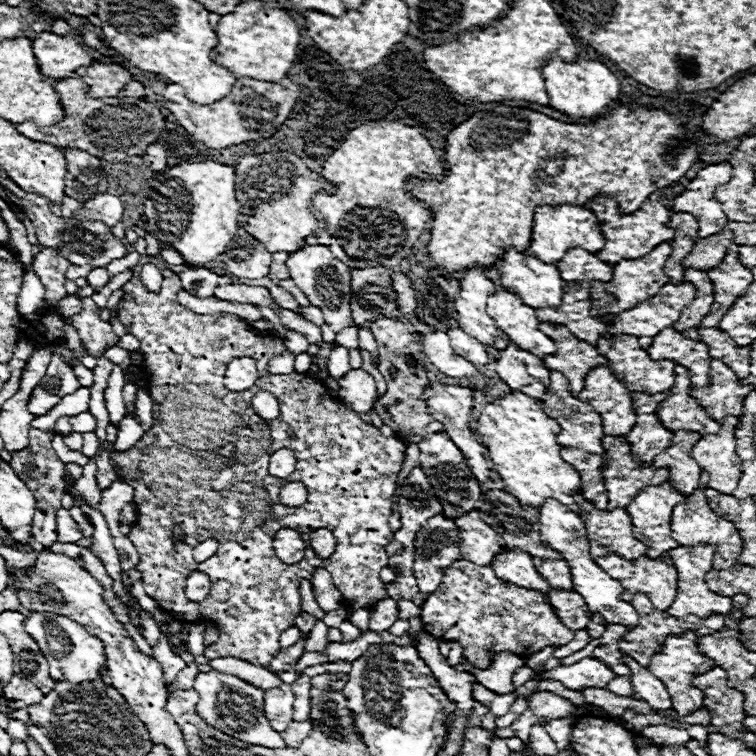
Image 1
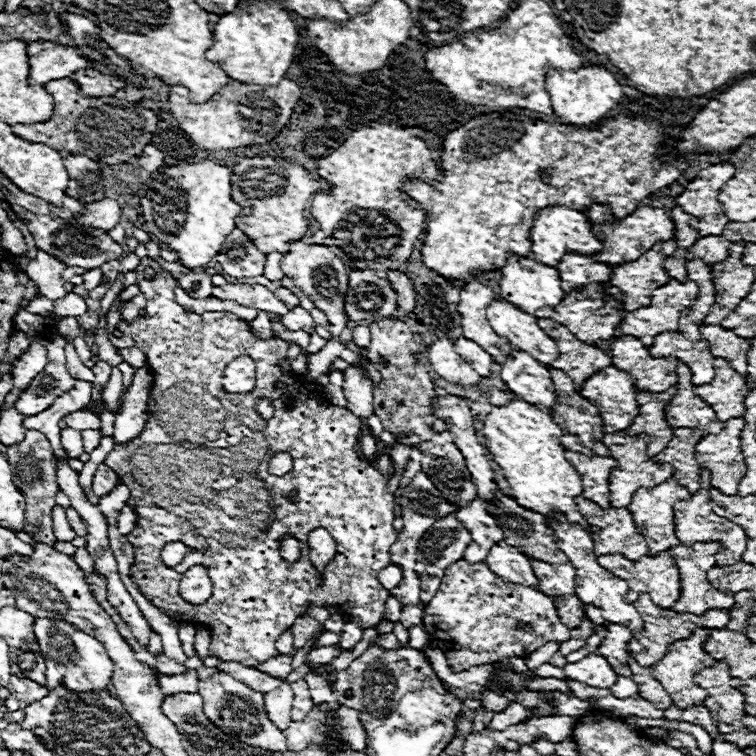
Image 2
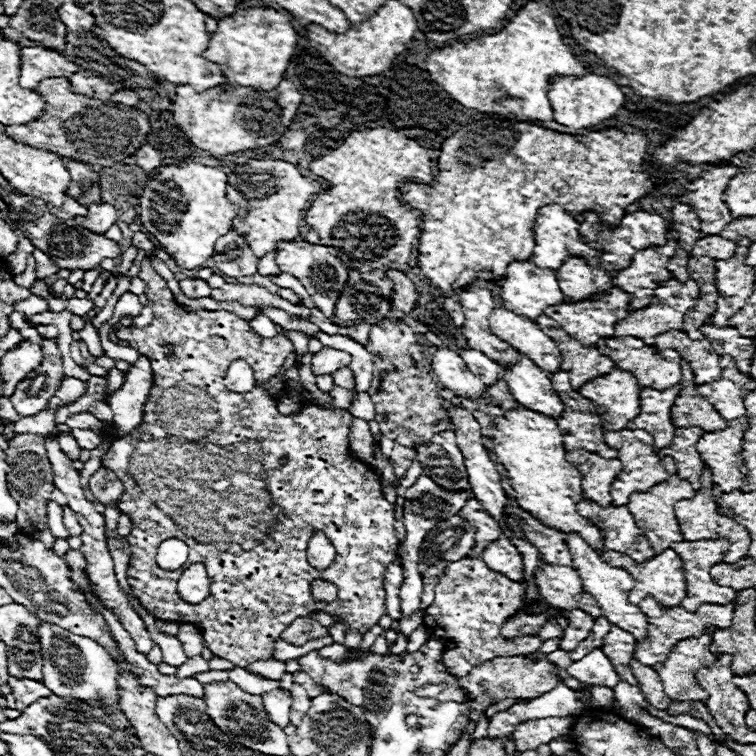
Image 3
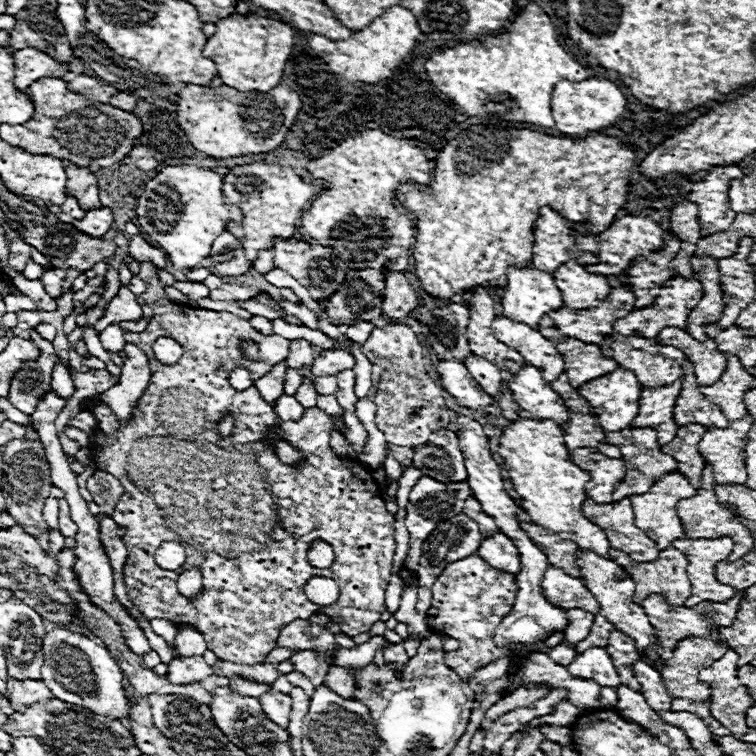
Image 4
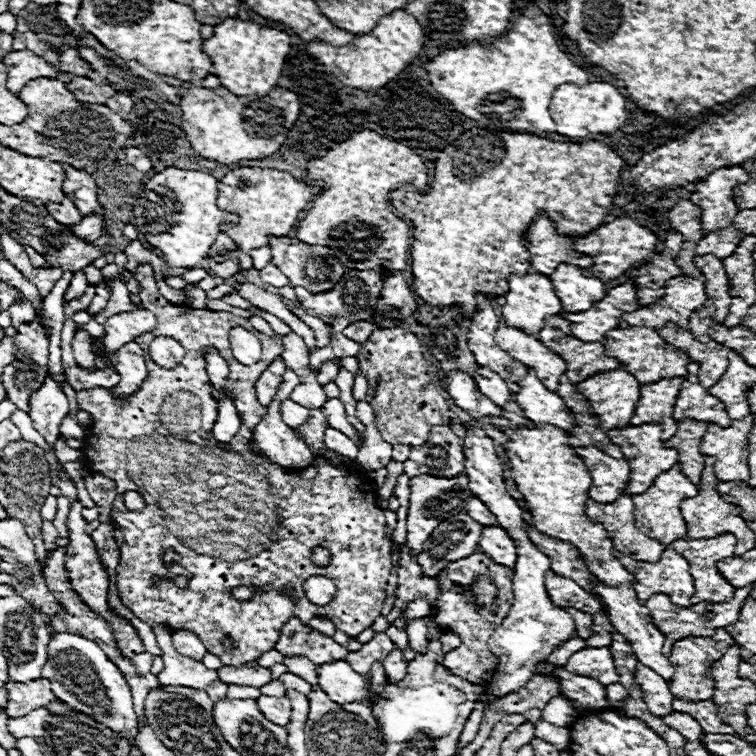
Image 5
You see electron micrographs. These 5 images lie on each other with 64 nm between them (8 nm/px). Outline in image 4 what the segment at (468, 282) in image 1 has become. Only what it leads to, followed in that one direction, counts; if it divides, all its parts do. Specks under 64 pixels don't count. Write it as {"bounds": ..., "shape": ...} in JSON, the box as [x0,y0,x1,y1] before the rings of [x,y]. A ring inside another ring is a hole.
{"bounds":[466,288,524,374],"shape":[[[476,288],[466,300],[466,306],[470,310],[470,322],[466,328],[466,336],[468,336],[468,344],[472,352],[496,364],[500,370],[516,374],[524,366],[524,360],[516,350],[508,348],[506,344],[498,342],[492,336],[490,324],[496,316],[494,314],[496,310],[494,310],[494,300],[490,298],[490,294],[484,288]]]}

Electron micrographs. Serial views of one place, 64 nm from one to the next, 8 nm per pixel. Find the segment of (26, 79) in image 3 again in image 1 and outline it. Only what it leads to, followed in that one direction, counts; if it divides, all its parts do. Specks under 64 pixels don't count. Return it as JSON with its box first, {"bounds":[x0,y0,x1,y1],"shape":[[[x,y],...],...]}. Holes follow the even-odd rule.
{"bounds":[34,32,94,78],"shape":[[[40,32],[34,40],[34,56],[46,78],[66,78],[76,68],[94,64],[94,56],[86,50],[78,36],[58,36],[52,32]]]}

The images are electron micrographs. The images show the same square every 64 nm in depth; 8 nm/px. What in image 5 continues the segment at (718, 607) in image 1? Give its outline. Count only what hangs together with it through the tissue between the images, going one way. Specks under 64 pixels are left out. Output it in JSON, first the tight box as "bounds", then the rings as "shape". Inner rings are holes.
{"bounds":[670,534,736,604],"shape":[[[722,534],[722,536],[716,536],[716,538],[684,538],[684,540],[674,540],[670,544],[672,548],[676,548],[676,552],[684,554],[688,564],[690,564],[690,572],[692,572],[692,578],[696,580],[696,592],[692,596],[692,604],[700,604],[700,602],[724,602],[724,600],[730,600],[732,598],[732,592],[734,592],[734,586],[730,586],[722,576],[720,572],[716,570],[716,562],[728,558],[734,554],[734,546],[736,546],[736,538],[732,534]]]}

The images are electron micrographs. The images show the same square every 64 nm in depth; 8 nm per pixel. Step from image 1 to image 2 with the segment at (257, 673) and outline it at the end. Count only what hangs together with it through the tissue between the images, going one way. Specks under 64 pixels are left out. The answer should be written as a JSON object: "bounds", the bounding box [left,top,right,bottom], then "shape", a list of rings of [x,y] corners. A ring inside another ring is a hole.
{"bounds":[216,660,284,692],"shape":[[[222,660],[218,666],[216,666],[220,672],[226,672],[226,674],[230,674],[232,678],[236,678],[236,680],[242,680],[244,684],[248,684],[250,688],[256,688],[256,690],[260,690],[260,692],[268,692],[268,690],[272,690],[272,688],[278,688],[284,680],[276,680],[276,678],[272,678],[272,676],[266,676],[264,672],[260,672],[260,670],[256,670],[256,668],[252,668],[252,666],[244,666],[244,664],[240,664],[240,662],[226,662],[226,660]]]}

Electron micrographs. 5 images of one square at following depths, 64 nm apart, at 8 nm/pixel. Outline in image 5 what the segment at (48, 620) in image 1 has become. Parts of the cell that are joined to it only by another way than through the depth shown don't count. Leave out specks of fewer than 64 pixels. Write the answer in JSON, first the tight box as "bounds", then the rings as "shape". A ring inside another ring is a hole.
{"bounds":[42,632,138,746],"shape":[[[68,632],[52,634],[48,640],[48,660],[42,668],[42,676],[52,680],[52,692],[58,700],[66,702],[78,712],[92,716],[96,722],[108,728],[126,734],[126,738],[134,746],[138,718],[132,706],[130,686],[126,684],[126,678],[116,668],[116,664],[108,660],[104,650],[96,642]]]}

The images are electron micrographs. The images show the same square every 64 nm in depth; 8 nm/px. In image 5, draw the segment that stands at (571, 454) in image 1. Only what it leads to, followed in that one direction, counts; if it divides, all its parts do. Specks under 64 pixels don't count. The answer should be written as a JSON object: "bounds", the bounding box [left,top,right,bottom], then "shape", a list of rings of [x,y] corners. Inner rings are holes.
{"bounds":[576,446,630,504],"shape":[[[596,446],[576,448],[576,454],[584,460],[588,472],[592,472],[592,488],[588,490],[588,496],[592,500],[600,500],[602,504],[616,500],[628,484],[630,476],[628,462],[624,458],[616,460],[600,452]]]}

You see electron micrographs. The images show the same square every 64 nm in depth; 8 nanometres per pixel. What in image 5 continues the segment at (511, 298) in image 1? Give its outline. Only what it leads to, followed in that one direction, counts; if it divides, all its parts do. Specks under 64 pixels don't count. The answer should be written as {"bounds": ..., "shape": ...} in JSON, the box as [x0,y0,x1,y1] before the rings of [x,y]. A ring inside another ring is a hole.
{"bounds":[494,322,566,392],"shape":[[[500,322],[494,334],[494,340],[500,348],[510,352],[516,360],[536,370],[536,376],[544,380],[544,384],[554,392],[560,376],[566,372],[566,364],[556,352],[544,346],[542,340],[526,334],[520,328],[512,328],[506,322]]]}

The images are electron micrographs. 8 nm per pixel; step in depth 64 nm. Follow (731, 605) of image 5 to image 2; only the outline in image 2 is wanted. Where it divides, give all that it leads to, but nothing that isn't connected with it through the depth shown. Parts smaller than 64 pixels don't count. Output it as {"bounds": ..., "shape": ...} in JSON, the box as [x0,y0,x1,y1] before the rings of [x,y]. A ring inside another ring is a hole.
{"bounds":[628,594,730,666],"shape":[[[642,594],[636,602],[636,610],[642,614],[644,618],[644,634],[640,636],[634,636],[628,644],[630,648],[630,654],[632,658],[636,658],[640,664],[644,666],[652,666],[654,662],[660,660],[660,656],[664,656],[668,652],[668,646],[670,642],[678,640],[678,638],[686,638],[690,636],[696,628],[710,628],[710,630],[716,630],[716,628],[726,628],[728,620],[730,620],[730,610],[708,610],[704,616],[694,616],[694,614],[682,614],[678,616],[676,612],[672,610],[662,610],[658,608],[648,594]]]}

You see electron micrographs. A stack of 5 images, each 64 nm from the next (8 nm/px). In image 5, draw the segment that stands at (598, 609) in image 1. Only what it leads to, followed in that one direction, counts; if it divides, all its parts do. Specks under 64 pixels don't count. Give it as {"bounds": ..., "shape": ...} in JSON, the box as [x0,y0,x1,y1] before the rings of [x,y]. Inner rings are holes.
{"bounds":[594,582,674,680],"shape":[[[598,582],[594,586],[594,592],[600,596],[600,602],[604,606],[604,614],[610,618],[610,622],[614,624],[616,632],[620,632],[630,644],[632,644],[632,652],[636,654],[638,662],[642,662],[644,666],[652,668],[654,672],[658,672],[660,676],[664,676],[666,680],[672,678],[674,668],[670,664],[670,660],[666,656],[662,656],[662,642],[664,642],[664,634],[652,624],[650,612],[646,606],[642,606],[636,598],[634,586],[632,584],[620,584],[620,586],[610,586],[606,582]]]}

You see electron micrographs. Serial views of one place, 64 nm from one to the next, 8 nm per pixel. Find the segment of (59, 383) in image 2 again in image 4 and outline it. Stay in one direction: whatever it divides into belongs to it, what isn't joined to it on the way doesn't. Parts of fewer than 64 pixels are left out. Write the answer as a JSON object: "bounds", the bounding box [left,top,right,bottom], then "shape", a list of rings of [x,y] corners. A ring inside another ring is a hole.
{"bounds":[8,330,58,416],"shape":[[[32,330],[30,340],[40,348],[40,358],[36,362],[28,362],[26,368],[14,376],[8,394],[12,406],[28,416],[36,410],[42,396],[50,392],[52,370],[54,362],[58,360],[54,344],[50,340],[44,340],[36,330]]]}

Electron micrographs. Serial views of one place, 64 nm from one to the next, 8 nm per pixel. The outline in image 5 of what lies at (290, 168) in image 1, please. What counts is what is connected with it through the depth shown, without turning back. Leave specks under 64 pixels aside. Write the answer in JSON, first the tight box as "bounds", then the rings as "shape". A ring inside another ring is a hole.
{"bounds":[218,168,322,266],"shape":[[[234,168],[220,180],[220,196],[218,206],[226,212],[234,212],[240,216],[240,222],[232,224],[224,230],[236,244],[240,252],[240,262],[246,266],[252,264],[250,250],[268,246],[268,236],[288,236],[288,232],[296,226],[300,212],[306,210],[308,202],[314,200],[322,188],[308,186],[296,180],[290,172],[282,172],[276,168]]]}

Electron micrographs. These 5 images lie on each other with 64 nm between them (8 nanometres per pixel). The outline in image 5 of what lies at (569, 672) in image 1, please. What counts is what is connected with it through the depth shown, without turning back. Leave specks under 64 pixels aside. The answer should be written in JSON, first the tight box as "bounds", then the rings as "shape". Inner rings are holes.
{"bounds":[564,646,620,686],"shape":[[[608,646],[584,648],[584,650],[576,652],[574,656],[570,656],[570,660],[564,668],[572,674],[594,678],[604,686],[616,684],[620,680],[618,672],[614,668],[614,660],[612,660],[612,654],[610,654]]]}

